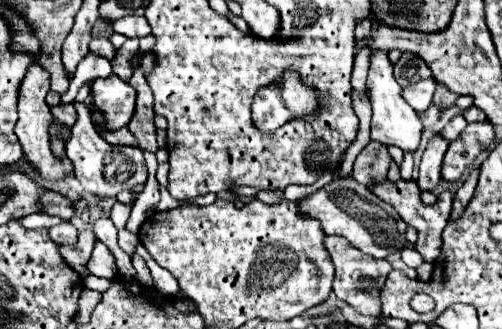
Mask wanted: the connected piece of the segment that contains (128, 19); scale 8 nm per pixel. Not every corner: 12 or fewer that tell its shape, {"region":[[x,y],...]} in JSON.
{"region":[[124,16],[114,20],[114,32],[126,38],[150,34],[144,16]]}

